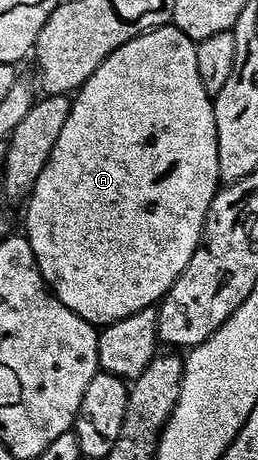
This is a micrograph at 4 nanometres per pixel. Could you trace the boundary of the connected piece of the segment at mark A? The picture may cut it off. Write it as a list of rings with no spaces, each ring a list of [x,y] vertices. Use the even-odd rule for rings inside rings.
[[[172,25],[156,27],[154,31],[144,31],[136,35],[127,45],[119,45],[115,53],[111,53],[87,77],[82,87],[77,88],[72,96],[67,122],[59,133],[59,141],[55,141],[55,149],[47,157],[47,165],[43,165],[43,173],[29,194],[25,211],[25,228],[23,234],[28,239],[37,267],[45,278],[46,284],[67,309],[79,313],[88,323],[104,325],[114,323],[123,317],[131,317],[131,313],[139,313],[139,309],[147,309],[160,304],[169,294],[171,285],[187,269],[187,261],[195,253],[201,243],[201,234],[205,228],[207,209],[219,190],[219,149],[217,148],[217,126],[213,112],[213,99],[203,89],[203,81],[199,81],[199,61],[197,60],[197,43],[187,33]]]

